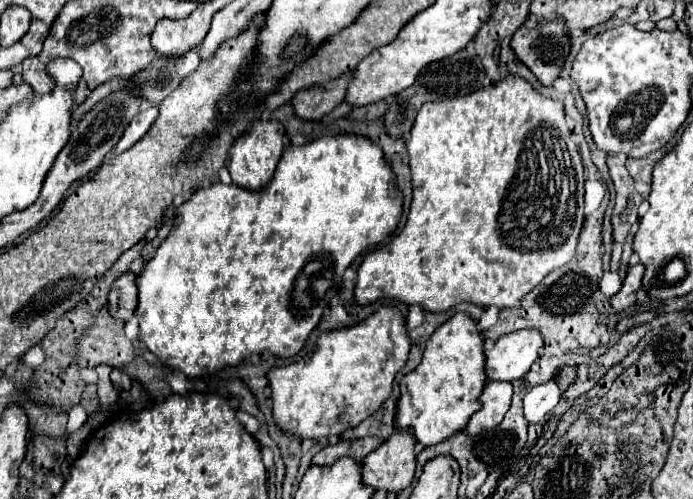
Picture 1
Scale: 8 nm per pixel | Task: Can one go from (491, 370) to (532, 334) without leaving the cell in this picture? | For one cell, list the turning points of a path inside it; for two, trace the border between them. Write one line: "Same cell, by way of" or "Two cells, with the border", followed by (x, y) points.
Same cell, by way of (495, 375), (506, 358)

